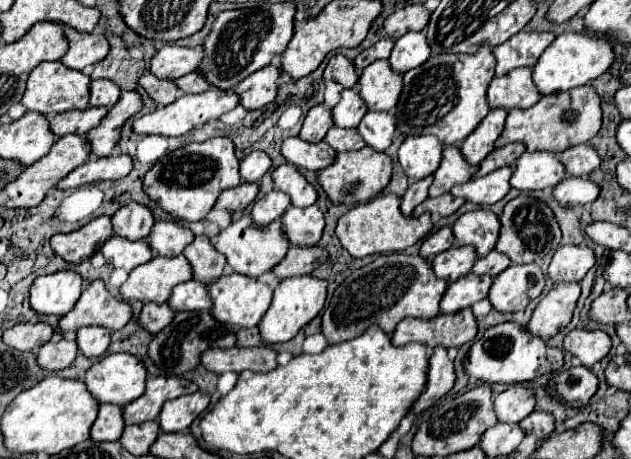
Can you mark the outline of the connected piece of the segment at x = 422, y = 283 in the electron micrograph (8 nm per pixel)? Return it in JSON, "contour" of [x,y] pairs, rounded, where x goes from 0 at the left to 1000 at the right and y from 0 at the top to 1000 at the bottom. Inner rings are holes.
{"contour":[[[612,551],[580,582],[558,590],[558,599],[536,621],[510,686],[510,725],[520,747],[542,747],[574,730],[586,708],[599,704],[612,730],[621,730],[628,708],[643,691],[685,695],[697,678],[697,651],[710,617],[694,608],[685,577],[666,556]]]}

